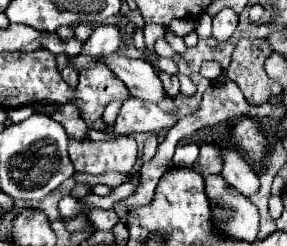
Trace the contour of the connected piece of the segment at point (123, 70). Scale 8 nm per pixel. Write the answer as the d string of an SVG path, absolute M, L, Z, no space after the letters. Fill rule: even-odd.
M112 53L108 59L98 59L98 61L108 65L108 69L112 69L114 75L120 81L124 81L132 97L150 103L158 103L166 97L162 81L158 79L158 73L148 61L130 59L122 53Z

